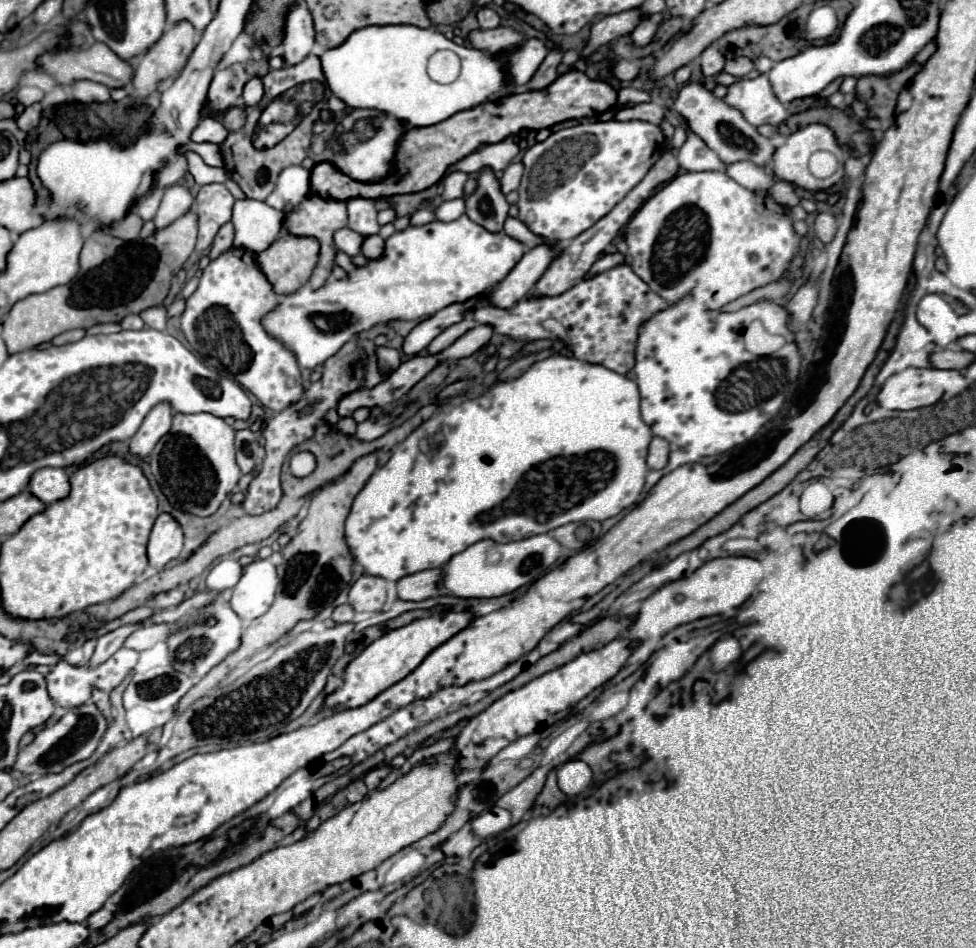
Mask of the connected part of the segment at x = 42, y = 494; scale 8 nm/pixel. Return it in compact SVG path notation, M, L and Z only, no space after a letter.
M40 468L30 476L28 490L46 506L60 500L62 496L68 496L70 482L68 472L64 468Z

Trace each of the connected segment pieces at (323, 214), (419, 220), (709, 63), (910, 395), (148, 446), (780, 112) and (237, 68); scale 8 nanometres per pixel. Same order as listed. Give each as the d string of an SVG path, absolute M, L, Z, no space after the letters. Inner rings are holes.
M308 194L284 220L284 226L290 234L296 234L296 236L312 236L320 242L320 258L318 258L318 264L308 280L308 284L312 288L318 288L318 284L324 284L330 276L330 268L334 266L334 242L332 242L332 232L338 230L338 228L344 228L346 226L346 202L340 202L340 200L324 200L322 196L318 194Z
M420 208L420 210L416 210L416 212L412 214L410 224L412 224L412 226L422 226L422 224L428 224L434 222L434 220L436 220L436 214L434 214L432 208Z
M709 46L701 55L701 69L705 76L701 80L705 88L713 90L718 84L715 81L715 75L724 69L725 58Z
M906 368L890 376L876 394L878 406L888 410L914 410L938 402L944 394L938 372L942 370Z
M160 402L156 404L148 416L144 418L140 430L130 438L130 452L138 454L138 456L148 456L152 452L152 448L156 446L156 442L170 432L172 428L172 416L174 410L168 402Z
M758 74L756 78L742 78L740 82L732 84L724 100L738 108L752 126L776 126L788 118L788 108L776 98L766 74Z
M232 64L216 70L208 88L210 108L216 112L224 112L230 104L240 100L244 84L246 84L246 76L240 64Z

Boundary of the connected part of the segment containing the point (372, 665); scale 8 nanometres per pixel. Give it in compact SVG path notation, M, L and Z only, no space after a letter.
M446 612L440 616L430 616L424 620L414 620L408 626L396 628L374 640L370 646L366 646L344 670L344 682L340 688L336 688L332 694L324 698L324 708L358 708L372 698L376 698L380 692L408 676L434 648L450 640L454 634L464 630L474 616L470 612Z

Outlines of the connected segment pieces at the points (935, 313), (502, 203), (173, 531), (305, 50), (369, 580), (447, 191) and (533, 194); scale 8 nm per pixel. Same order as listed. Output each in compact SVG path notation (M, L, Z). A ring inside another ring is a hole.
M926 294L916 310L918 322L944 346L944 342L954 342L958 336L956 326L958 326L958 314L944 302L938 294Z
M482 170L478 176L476 192L466 196L466 216L488 232L494 233L503 228L509 208L510 204L492 170Z
M162 512L156 518L156 524L150 532L150 542L148 542L150 566L156 570L164 568L168 562L176 560L182 554L182 546L184 546L182 526L174 516Z
M304 2L290 6L284 18L284 60L286 64L302 62L314 48L314 26Z
M362 574L350 588L350 606L356 612L376 612L382 610L386 602L386 580L380 576Z
M450 172L444 178L444 192L442 200L454 200L454 198L464 198L464 182L468 180L468 174L464 172Z
M592 120L572 128L560 128L552 132L544 142L536 142L524 154L524 176L518 186L518 218L536 234L550 242L570 242L574 236L590 228L596 220L606 216L626 192L630 192L650 170L650 166L664 152L664 134L660 126L644 120Z

